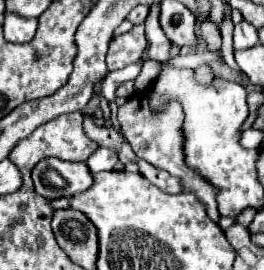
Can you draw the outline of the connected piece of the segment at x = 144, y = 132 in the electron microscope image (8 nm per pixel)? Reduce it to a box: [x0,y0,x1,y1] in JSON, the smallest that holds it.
[118,94,220,222]

